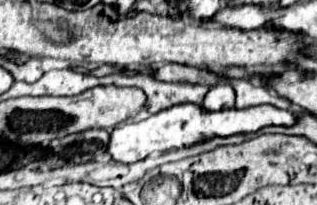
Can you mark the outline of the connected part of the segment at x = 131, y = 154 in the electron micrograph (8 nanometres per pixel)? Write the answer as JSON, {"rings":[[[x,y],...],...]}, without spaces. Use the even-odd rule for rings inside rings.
{"rings":[[[181,103],[165,109],[157,115],[149,115],[143,121],[129,123],[121,129],[111,131],[109,155],[119,163],[135,163],[145,159],[151,153],[165,153],[171,149],[193,147],[197,143],[211,141],[213,137],[231,137],[231,135],[249,135],[259,133],[265,127],[293,127],[297,123],[297,113],[289,109],[277,109],[273,105],[257,105],[247,109],[223,109],[223,111],[207,111],[201,105]]]}

